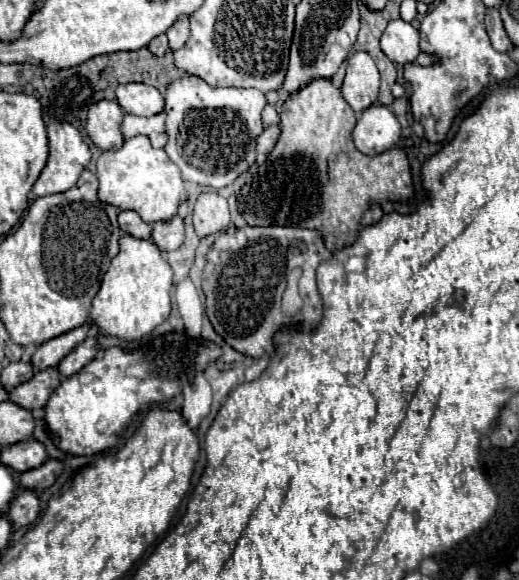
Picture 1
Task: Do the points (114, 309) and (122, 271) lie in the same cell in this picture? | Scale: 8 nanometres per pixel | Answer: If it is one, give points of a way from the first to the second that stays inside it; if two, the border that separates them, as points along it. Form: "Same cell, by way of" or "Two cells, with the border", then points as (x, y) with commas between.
Same cell, by way of (117, 290)

